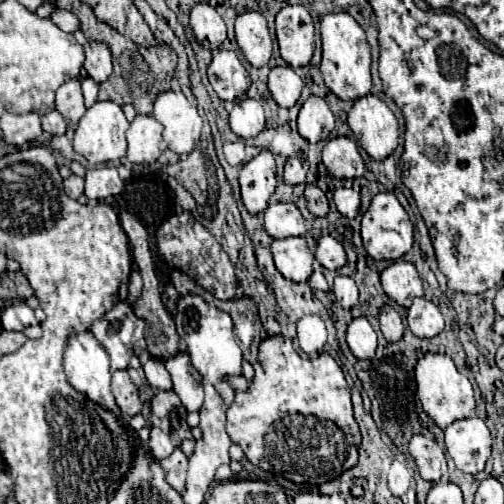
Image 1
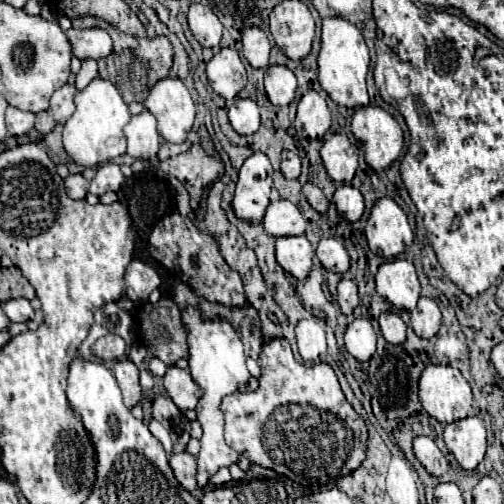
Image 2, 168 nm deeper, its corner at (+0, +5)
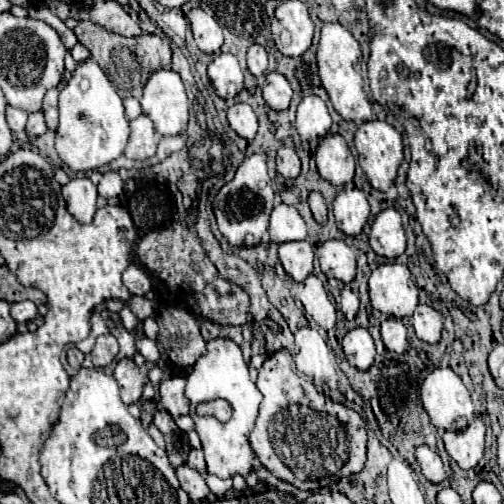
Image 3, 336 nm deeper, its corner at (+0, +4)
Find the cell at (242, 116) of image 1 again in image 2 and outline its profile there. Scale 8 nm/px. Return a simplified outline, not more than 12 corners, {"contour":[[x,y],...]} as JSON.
{"contour":[[237,99],[229,121],[241,135],[259,129],[259,107],[251,99]]}

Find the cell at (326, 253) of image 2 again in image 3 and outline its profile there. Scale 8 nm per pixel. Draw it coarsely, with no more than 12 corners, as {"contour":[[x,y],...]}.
{"contour":[[343,240],[317,254],[325,276],[355,278],[355,254]]}

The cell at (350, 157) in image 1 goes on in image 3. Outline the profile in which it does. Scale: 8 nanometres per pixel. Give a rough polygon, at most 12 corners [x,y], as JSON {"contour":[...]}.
{"contour":[[327,134],[317,148],[321,178],[353,182],[355,158],[343,136]]}

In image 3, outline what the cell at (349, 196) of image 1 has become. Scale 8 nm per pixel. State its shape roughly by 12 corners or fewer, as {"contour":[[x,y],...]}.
{"contour":[[357,188],[333,200],[339,230],[355,236],[369,218],[369,202]]}

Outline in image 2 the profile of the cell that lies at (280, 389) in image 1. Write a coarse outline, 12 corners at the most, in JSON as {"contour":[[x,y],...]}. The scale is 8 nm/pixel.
{"contour":[[265,343],[259,389],[221,401],[227,445],[299,485],[365,459],[327,363]]}

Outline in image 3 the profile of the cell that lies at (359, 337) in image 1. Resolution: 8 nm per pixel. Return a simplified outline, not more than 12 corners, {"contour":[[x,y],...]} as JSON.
{"contour":[[367,328],[343,336],[343,352],[359,370],[375,358],[375,344]]}

